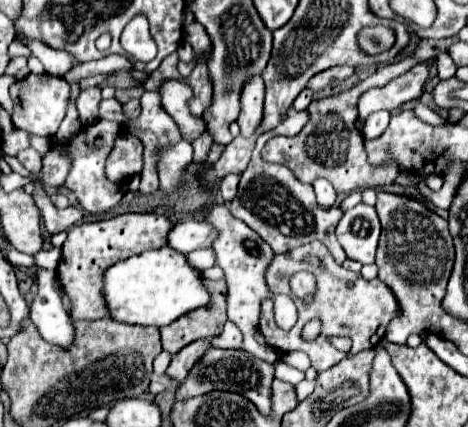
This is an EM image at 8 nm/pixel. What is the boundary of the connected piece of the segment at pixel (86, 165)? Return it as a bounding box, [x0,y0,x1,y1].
[66,132,126,214]

